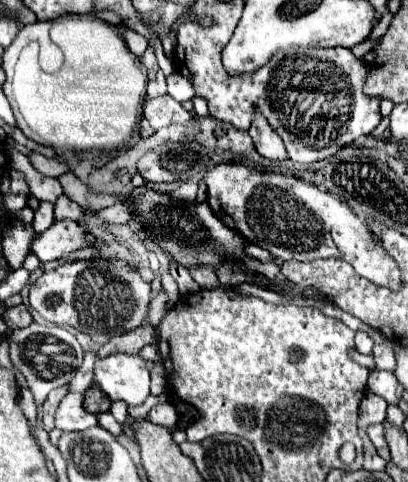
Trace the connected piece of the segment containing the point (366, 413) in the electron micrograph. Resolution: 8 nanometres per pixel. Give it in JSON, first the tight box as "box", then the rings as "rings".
{"box":[358,391,388,438],"rings":[[[367,391],[365,393],[365,396],[363,400],[361,401],[360,407],[359,407],[359,414],[358,414],[358,430],[359,435],[361,437],[361,427],[363,427],[363,433],[365,433],[365,437],[368,438],[366,434],[366,429],[368,425],[372,423],[383,423],[386,419],[386,411],[387,411],[388,403],[380,396],[374,394],[371,391]]]}

